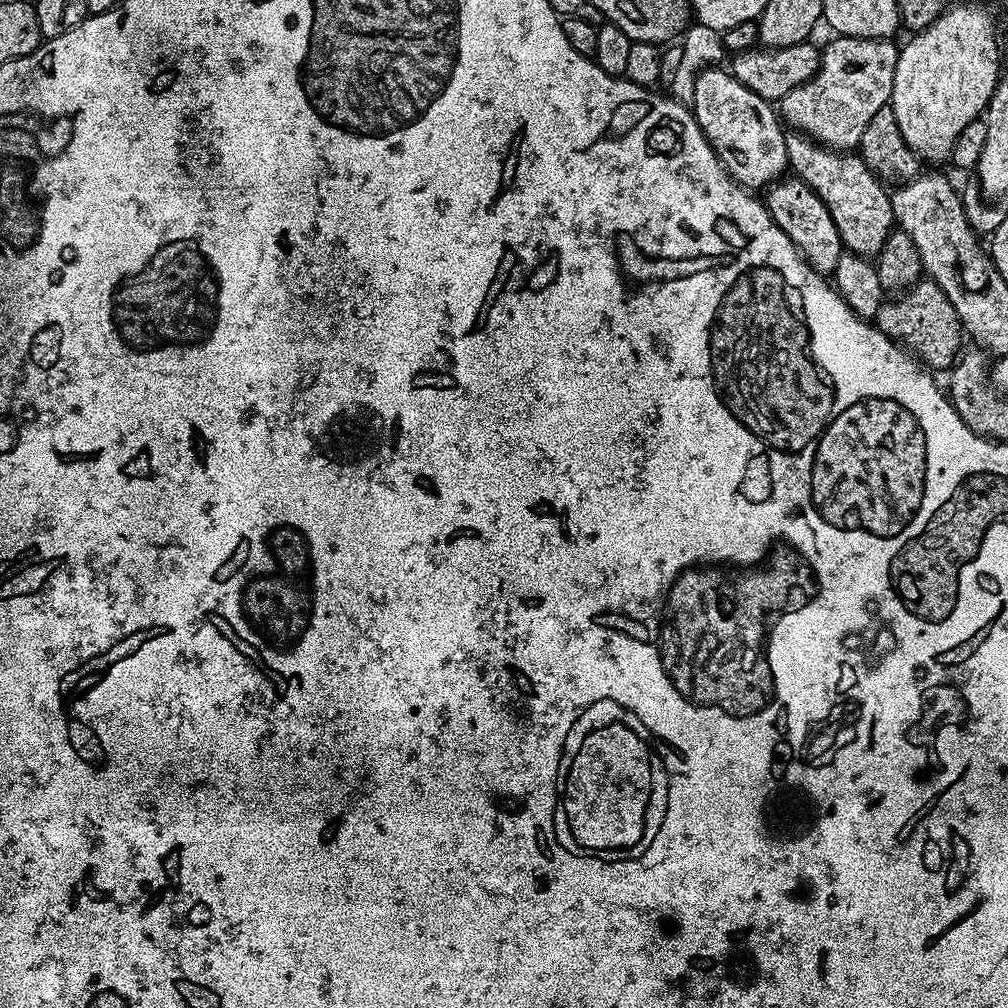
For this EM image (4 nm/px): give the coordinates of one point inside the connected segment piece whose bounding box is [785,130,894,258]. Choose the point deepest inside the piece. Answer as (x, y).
(861, 205)

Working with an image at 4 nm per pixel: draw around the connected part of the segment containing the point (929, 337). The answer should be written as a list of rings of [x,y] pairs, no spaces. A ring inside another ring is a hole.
[[[921,278],[897,300],[900,301],[893,308],[881,307],[878,317],[880,331],[885,332],[889,340],[903,341],[916,359],[929,369],[951,369],[962,352],[962,329],[958,314],[954,314],[954,306],[950,306],[950,298],[942,294],[942,286],[938,286],[930,279]]]

